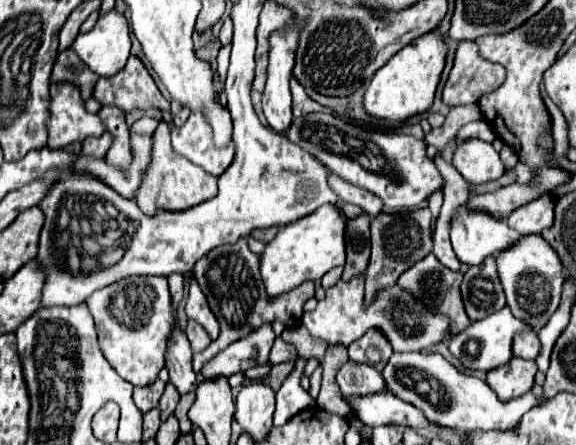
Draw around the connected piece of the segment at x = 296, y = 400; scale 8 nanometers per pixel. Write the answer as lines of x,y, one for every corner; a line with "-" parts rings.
297,358
293,372
283,380
283,384
277,392
277,410
273,416
275,426
285,424
299,410
305,410
315,404
315,400
307,394
307,390
301,388
301,374
303,374
305,364
307,364
305,358

